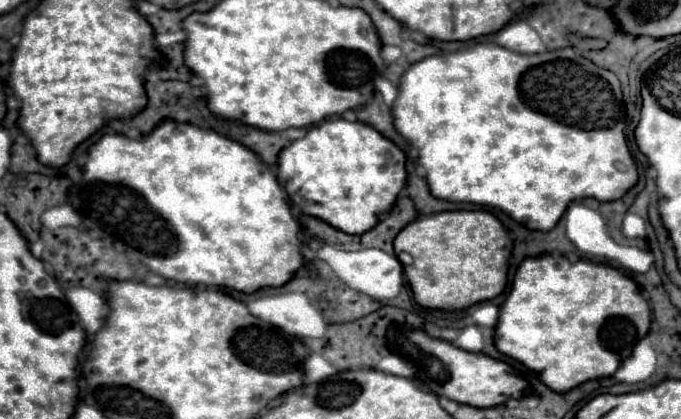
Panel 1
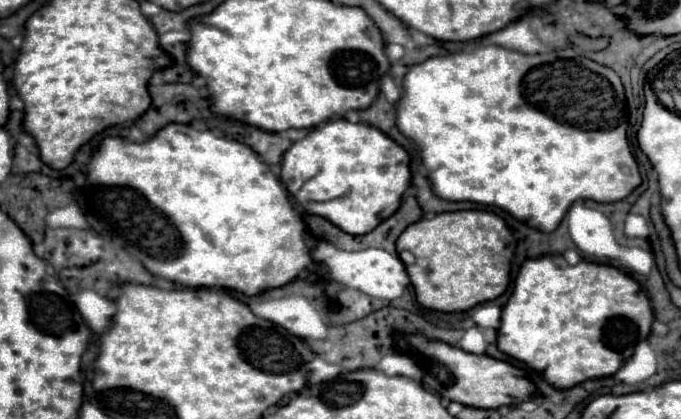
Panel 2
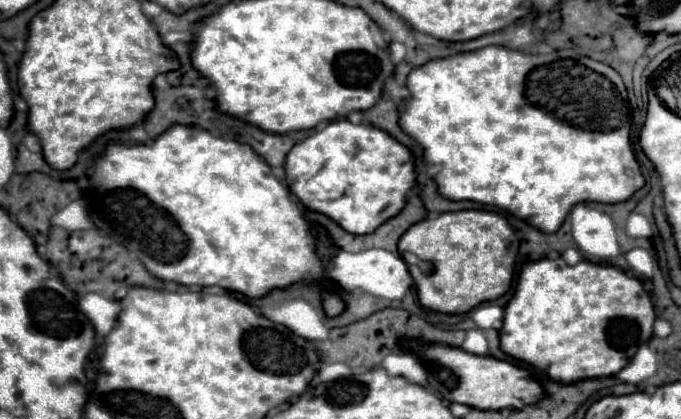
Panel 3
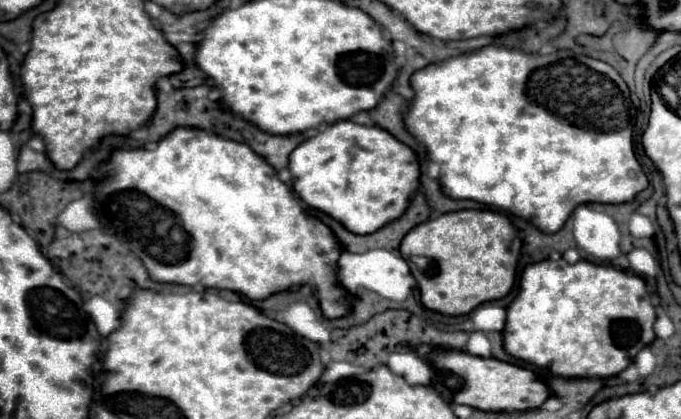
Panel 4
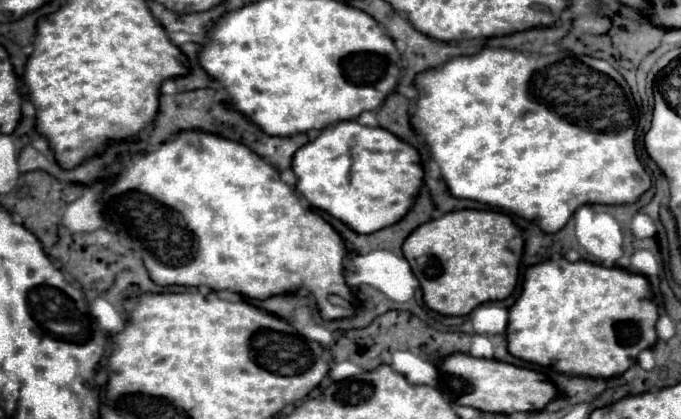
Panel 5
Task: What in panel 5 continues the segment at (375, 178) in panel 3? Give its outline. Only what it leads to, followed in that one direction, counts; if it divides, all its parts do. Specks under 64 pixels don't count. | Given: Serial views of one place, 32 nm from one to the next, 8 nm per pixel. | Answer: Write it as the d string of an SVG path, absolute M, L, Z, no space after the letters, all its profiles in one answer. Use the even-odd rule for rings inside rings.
M354 120L338 122L320 132L320 136L296 150L292 156L292 172L296 174L296 190L308 200L312 208L324 210L330 216L344 220L348 228L360 234L372 234L386 226L396 224L412 206L414 196L422 188L422 166L418 152L396 138L392 132L384 128L362 126Z

